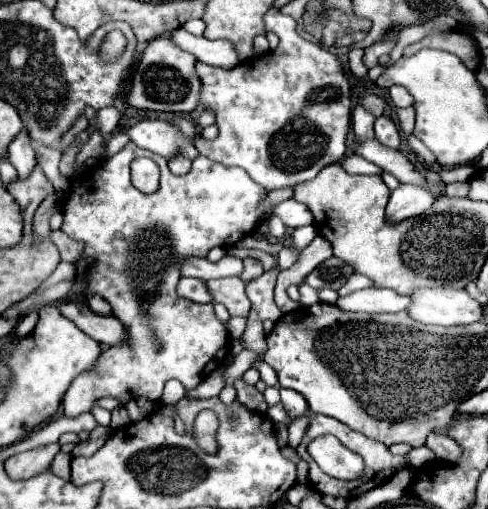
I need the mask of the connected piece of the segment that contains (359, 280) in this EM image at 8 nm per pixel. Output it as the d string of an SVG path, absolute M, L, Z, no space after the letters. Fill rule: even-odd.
M353 273L353 275L349 277L349 281L339 289L339 297L345 297L345 295L349 295L349 293L353 293L353 291L369 289L369 287L373 287L373 283L371 283L367 277L363 277L363 275L359 275L359 273Z

